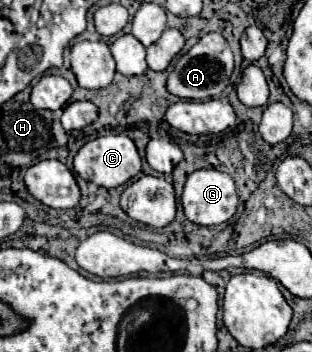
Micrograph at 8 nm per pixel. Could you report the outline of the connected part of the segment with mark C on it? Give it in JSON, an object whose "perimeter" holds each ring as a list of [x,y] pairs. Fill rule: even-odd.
{"perimeter":[[[107,134],[103,138],[95,138],[81,146],[81,150],[75,156],[75,172],[87,180],[95,182],[103,188],[117,188],[127,184],[131,178],[135,178],[141,172],[141,158],[137,152],[135,142],[125,134]]]}

